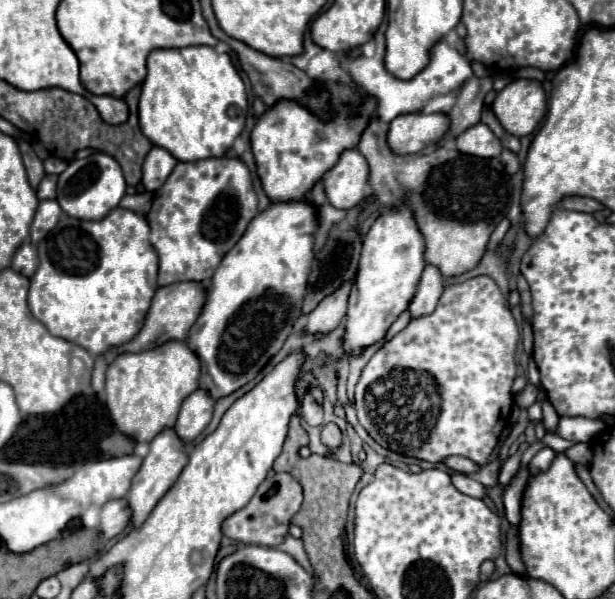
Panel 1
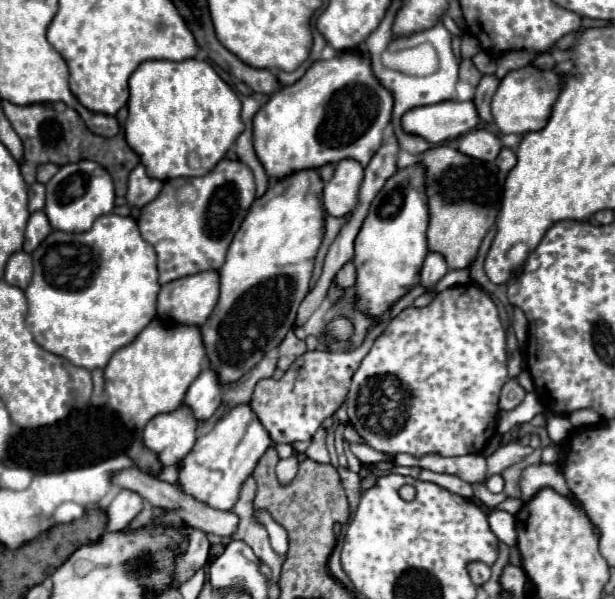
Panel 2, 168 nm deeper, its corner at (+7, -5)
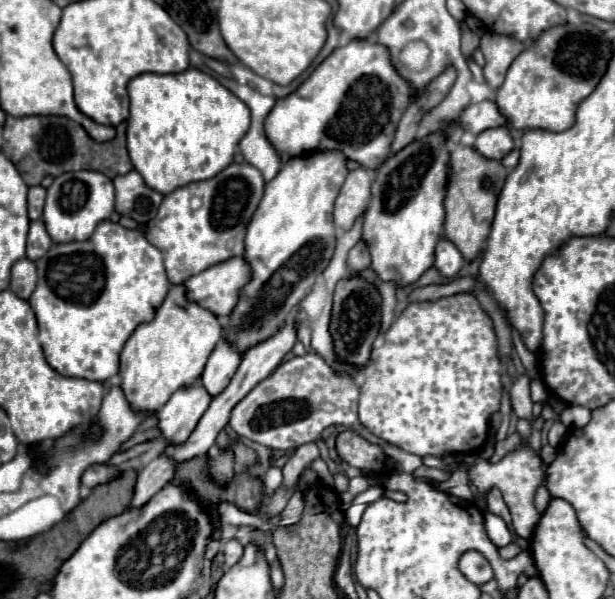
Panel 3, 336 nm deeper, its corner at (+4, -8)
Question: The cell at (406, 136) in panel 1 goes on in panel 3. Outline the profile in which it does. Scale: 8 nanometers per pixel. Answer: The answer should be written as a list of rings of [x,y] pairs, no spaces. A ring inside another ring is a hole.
[[[485,100],[485,102],[479,102],[479,104],[467,106],[465,112],[461,114],[459,124],[465,130],[471,130],[471,132],[479,134],[479,132],[483,132],[487,128],[507,124],[507,118],[499,112],[499,106],[493,100]]]

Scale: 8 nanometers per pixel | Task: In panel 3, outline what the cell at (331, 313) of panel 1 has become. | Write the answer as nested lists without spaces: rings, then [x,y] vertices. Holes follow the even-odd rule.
[[[359,240],[355,244],[355,248],[349,252],[349,268],[357,274],[363,268],[367,268],[371,264],[371,256],[367,254],[367,244],[363,240]]]

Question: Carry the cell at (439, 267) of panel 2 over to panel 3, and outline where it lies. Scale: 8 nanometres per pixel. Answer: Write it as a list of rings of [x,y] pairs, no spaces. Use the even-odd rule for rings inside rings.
[[[441,238],[435,250],[435,266],[439,268],[439,272],[443,276],[455,276],[463,264],[465,264],[465,258],[457,250],[457,246],[451,240]]]

